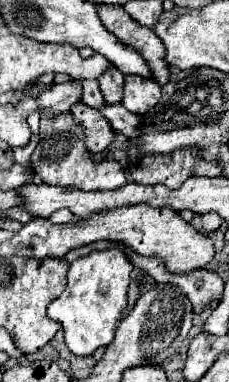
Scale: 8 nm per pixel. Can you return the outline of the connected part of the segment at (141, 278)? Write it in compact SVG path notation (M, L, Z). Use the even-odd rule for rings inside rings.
M134 268L132 272L130 272L130 286L128 286L128 310L124 310L122 312L122 318L126 318L128 314L130 314L130 310L132 310L132 306L136 304L136 300L138 300L138 296L142 296L142 292L146 292L146 290L150 290L150 288L154 288L154 278L148 274L148 272L144 272L144 270L140 270L140 268Z

